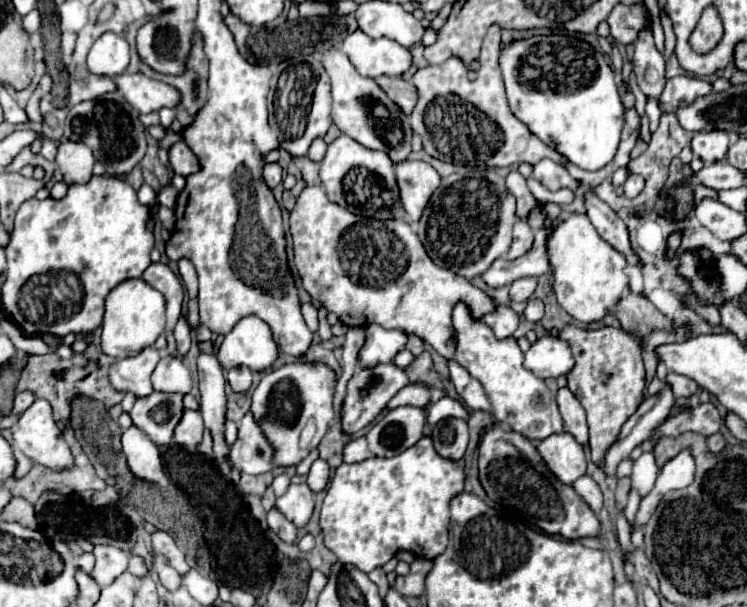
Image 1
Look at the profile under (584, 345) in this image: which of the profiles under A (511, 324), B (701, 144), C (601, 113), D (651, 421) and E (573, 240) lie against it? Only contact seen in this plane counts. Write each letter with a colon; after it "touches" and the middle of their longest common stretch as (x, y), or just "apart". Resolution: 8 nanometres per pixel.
A: apart
B: apart
C: apart
D: touches (620, 430)
E: touches (581, 324)

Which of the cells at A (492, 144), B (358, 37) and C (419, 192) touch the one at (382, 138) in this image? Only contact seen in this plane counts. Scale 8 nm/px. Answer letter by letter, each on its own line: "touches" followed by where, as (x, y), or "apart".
A: touches (410, 125)
B: touches (353, 65)
C: touches (402, 161)

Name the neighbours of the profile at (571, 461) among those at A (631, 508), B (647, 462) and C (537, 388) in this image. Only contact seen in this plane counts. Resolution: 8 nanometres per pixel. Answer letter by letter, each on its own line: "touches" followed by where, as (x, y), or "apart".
A: apart
B: apart
C: touches (549, 436)

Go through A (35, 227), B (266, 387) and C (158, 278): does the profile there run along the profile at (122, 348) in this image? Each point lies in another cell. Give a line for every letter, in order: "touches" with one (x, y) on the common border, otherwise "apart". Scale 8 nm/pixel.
A: touches (110, 291)
B: apart
C: touches (162, 296)

